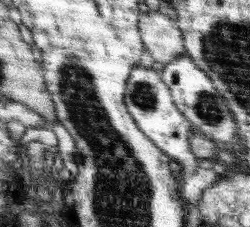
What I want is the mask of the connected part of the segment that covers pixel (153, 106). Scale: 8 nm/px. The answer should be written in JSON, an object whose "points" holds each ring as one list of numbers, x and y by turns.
{"points":[[140,64,134,68,125,88,124,105,130,116,136,121,138,128,158,148,163,149,182,166,183,176,185,176,183,178,185,185,182,185,183,199,186,200,186,204,197,205,200,202,202,191,208,185,216,182,216,176,198,166,199,160,190,150,190,142,188,142,190,135,198,131,174,106,170,89,162,82,161,74,156,73,152,67,146,68]]}

